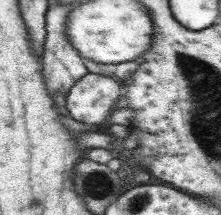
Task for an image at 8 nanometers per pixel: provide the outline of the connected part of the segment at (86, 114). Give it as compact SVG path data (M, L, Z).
M89 72L68 96L71 116L91 125L107 121L122 96L122 87L116 78Z

